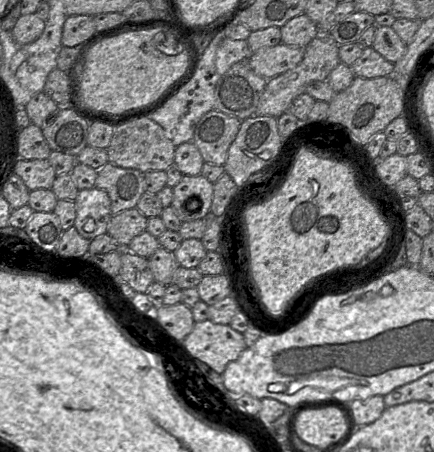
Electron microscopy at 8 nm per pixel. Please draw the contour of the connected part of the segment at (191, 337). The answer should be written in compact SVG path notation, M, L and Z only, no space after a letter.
M210 319L195 322L183 342L195 360L202 361L219 374L223 374L227 365L246 348L243 333L229 324L218 324Z

